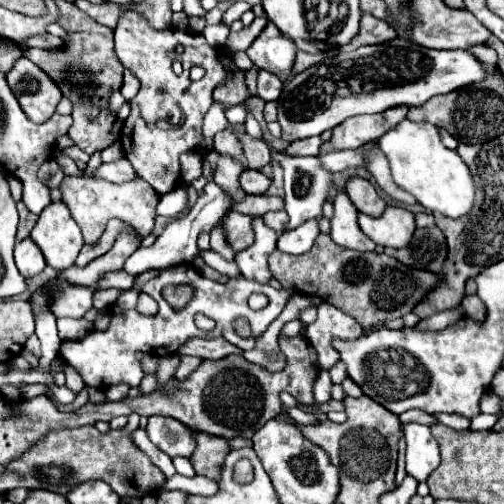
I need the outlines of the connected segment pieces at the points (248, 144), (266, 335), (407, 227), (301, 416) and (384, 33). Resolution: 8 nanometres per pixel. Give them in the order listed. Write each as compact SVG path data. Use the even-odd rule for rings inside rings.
M240 133L240 143L250 169L262 169L264 165L270 163L270 153L266 151L266 145L262 139L254 139L248 133Z
M280 317L262 333L262 337L256 339L256 347L252 351L244 351L244 357L250 363L258 363L260 367L268 369L268 371L280 371L286 363L284 353L280 353L278 347L278 335L282 331L282 323Z
M392 205L386 207L380 217L358 213L358 225L376 245L394 249L402 249L404 245L408 245L416 229L414 215L408 209Z
M283 406L283 411L292 417L297 423L303 425L314 424L318 422L313 415L307 414L297 407L287 408L286 406Z
M362 13L360 33L356 33L356 37L344 49L354 51L362 45L378 45L378 43L390 41L394 37L396 37L396 31L390 29L390 25L386 21L380 21L380 19L372 17L370 13Z

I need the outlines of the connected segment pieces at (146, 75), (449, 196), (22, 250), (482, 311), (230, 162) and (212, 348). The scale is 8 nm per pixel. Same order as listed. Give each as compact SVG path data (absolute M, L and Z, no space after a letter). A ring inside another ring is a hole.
M126 11L122 13L118 27L114 29L116 35L116 55L122 61L124 67L134 71L134 75L140 79L142 87L138 95L130 101L132 111L128 119L122 125L120 131L120 143L124 149L126 159L136 169L136 175L148 181L156 193L164 195L170 193L176 187L176 181L180 179L180 153L188 153L198 149L198 143L202 139L202 119L212 103L212 91L220 81L224 81L224 65L220 65L220 49L208 45L204 35L168 27L162 31L150 29L148 21L136 13ZM176 45L182 45L184 51L176 53ZM178 59L184 65L182 75L174 75L172 61ZM200 65L206 69L206 77L200 81L190 81L188 73L190 67ZM176 107L178 115L184 115L184 123L180 127L174 127L172 131L162 131L156 127L158 119L170 117L172 109Z
M404 119L378 139L378 147L390 163L396 185L412 193L428 211L440 211L446 217L462 217L472 209L476 195L472 175L460 155L444 147L436 125Z
M30 237L16 243L16 247L14 247L14 259L16 259L18 271L26 279L38 275L46 267L46 259L44 259L40 247Z
M468 295L468 297L464 297L462 307L464 307L466 315L472 317L474 321L484 321L484 317L486 317L486 305L484 305L476 295Z
M226 155L218 157L216 169L214 169L214 181L220 187L224 187L230 195L234 195L234 199L232 199L234 203L244 197L242 187L238 185L238 179L240 179L242 171L244 171L244 167L242 167L242 163L238 159L232 159L232 157L226 157Z
M192 337L178 349L178 355L194 355L200 359L222 359L224 355L230 355L230 353L242 353L242 351L224 339L212 339L212 337L210 339Z

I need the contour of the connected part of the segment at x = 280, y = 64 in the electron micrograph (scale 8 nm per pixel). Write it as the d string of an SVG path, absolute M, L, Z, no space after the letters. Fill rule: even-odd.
M268 23L260 37L246 49L246 55L258 69L270 71L278 75L280 81L286 81L292 73L296 51L294 41L284 37L272 23Z

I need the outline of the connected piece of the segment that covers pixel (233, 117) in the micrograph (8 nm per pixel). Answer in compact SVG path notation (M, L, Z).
M240 104L225 109L224 113L230 123L238 123L238 125L245 123L246 113L244 113L244 109L240 107Z

